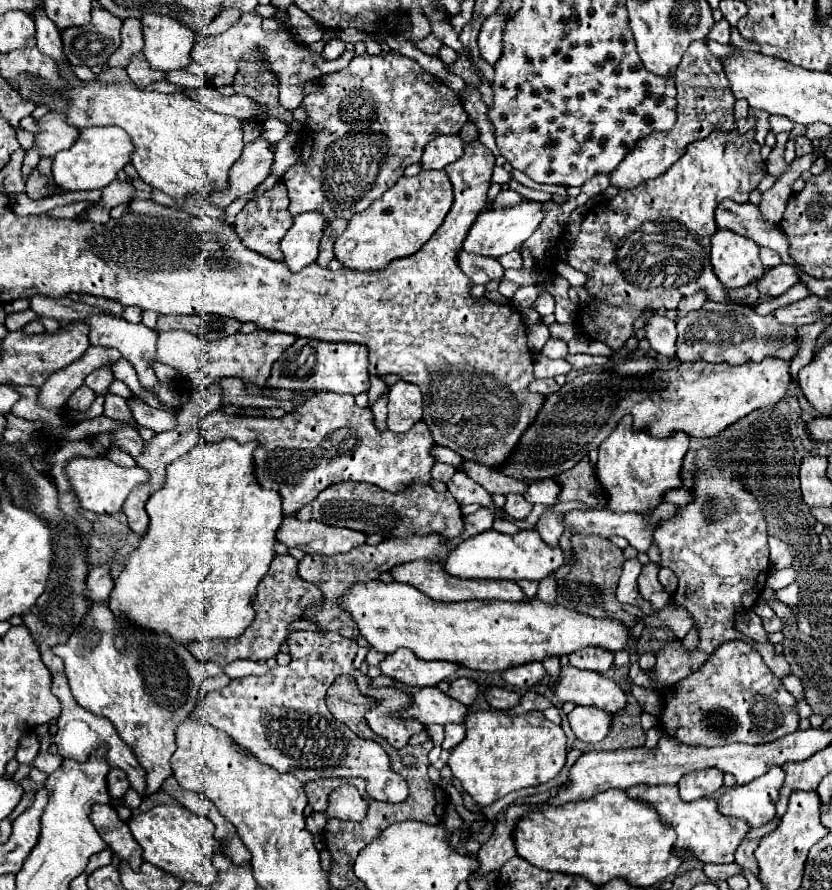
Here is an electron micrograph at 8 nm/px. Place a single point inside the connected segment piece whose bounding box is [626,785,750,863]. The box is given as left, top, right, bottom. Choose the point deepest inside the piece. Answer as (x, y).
(700, 829)

